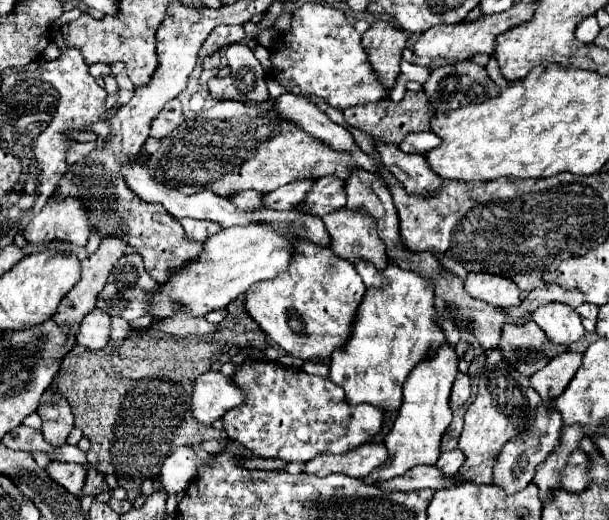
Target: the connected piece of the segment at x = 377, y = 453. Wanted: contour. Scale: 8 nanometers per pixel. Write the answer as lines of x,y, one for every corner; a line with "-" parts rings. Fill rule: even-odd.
363,444
347,454
321,454
313,460
309,460
303,466
305,474
315,476
329,476
329,474
345,474
351,478
363,478
373,468
381,466
387,460
387,450
383,444

